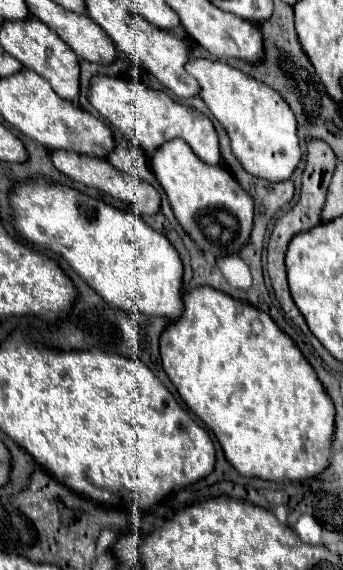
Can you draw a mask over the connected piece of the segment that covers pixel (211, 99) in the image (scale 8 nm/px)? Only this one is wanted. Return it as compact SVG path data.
M193 58L187 62L187 72L201 84L201 98L227 130L231 148L243 168L249 174L271 182L289 180L301 160L301 148L297 122L285 100L267 84L261 84L223 62Z

